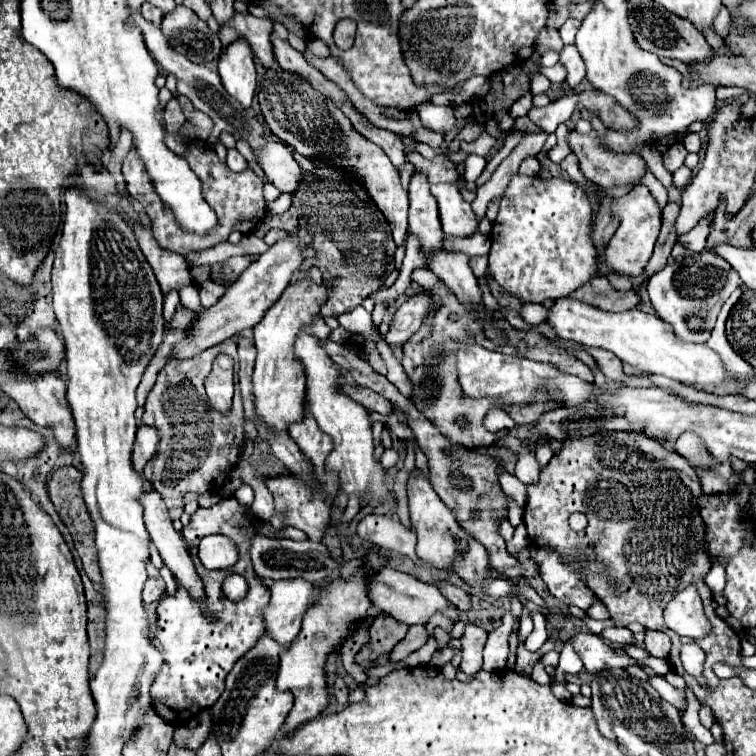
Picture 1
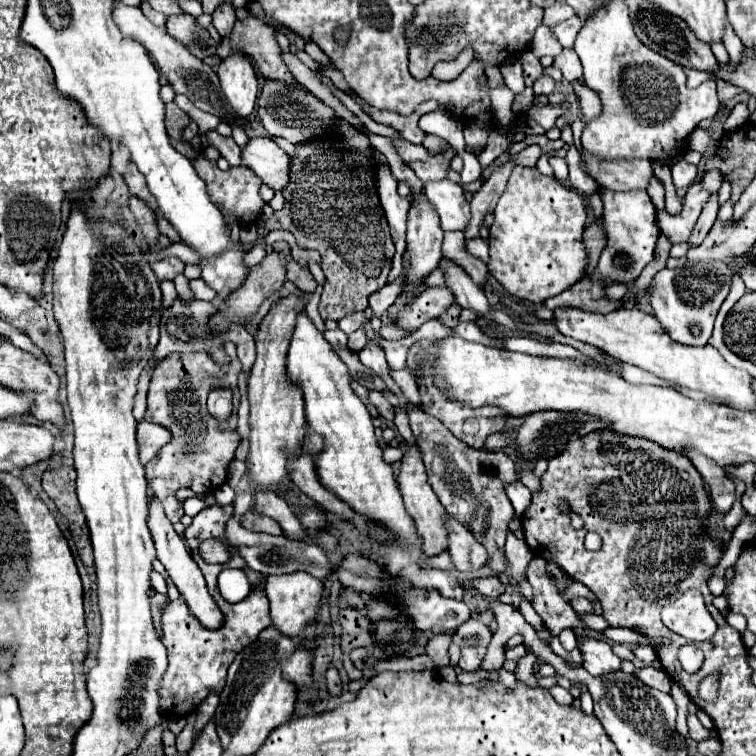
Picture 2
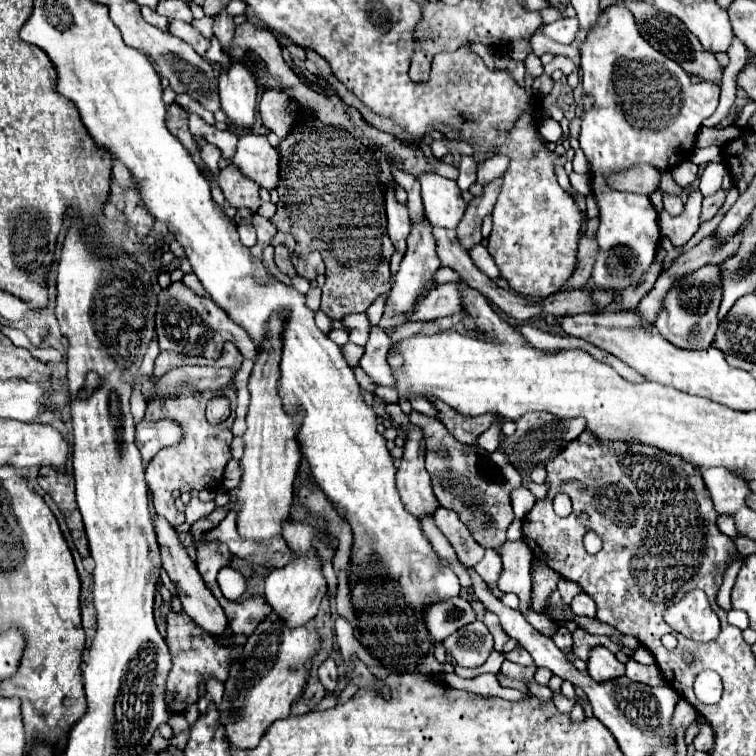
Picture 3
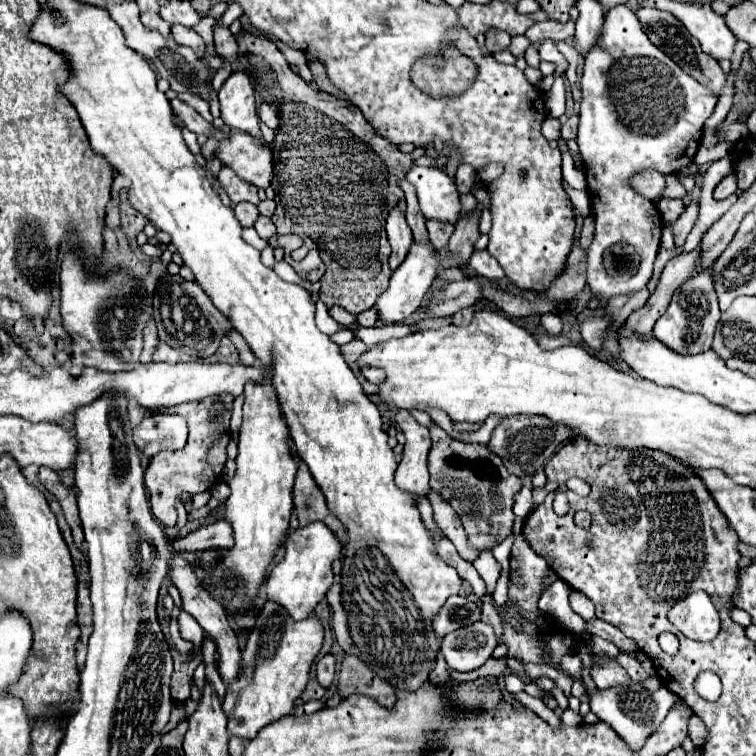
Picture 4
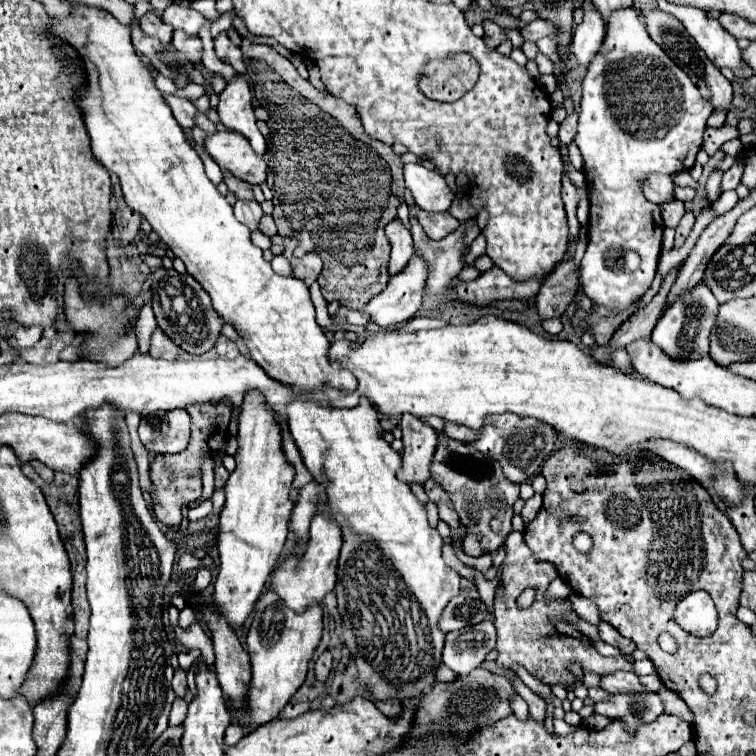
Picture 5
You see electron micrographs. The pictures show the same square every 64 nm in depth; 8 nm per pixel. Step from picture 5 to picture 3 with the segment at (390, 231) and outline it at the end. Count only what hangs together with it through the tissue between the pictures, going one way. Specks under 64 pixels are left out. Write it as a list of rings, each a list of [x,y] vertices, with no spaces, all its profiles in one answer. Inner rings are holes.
[[[388,192],[388,196],[386,196],[386,214],[388,214],[388,236],[390,236],[395,248],[390,259],[390,271],[391,274],[396,274],[404,257],[404,252],[406,252],[406,238],[410,234],[412,224],[408,220],[406,206],[398,204],[394,192]]]

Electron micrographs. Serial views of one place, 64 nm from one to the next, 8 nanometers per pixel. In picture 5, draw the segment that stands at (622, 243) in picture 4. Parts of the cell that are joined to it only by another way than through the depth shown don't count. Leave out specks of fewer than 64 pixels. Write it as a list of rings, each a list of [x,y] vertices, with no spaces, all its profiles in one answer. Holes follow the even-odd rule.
[[[634,8],[614,12],[608,20],[602,48],[582,80],[582,106],[574,138],[584,158],[584,174],[590,196],[588,248],[580,266],[580,284],[584,294],[596,306],[604,306],[612,314],[618,314],[640,300],[650,288],[662,252],[664,222],[660,206],[644,198],[642,182],[654,172],[676,174],[690,170],[702,148],[702,134],[710,114],[712,106],[700,96],[696,84],[692,84],[692,80],[650,38],[640,14]]]

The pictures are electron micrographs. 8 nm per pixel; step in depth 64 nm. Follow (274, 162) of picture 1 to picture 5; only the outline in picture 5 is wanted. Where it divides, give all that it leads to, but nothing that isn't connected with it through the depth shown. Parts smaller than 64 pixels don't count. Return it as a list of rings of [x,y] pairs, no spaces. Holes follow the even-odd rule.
[[[224,130],[206,134],[204,150],[224,172],[234,174],[248,184],[262,184],[266,180],[266,160],[256,156],[248,140],[236,132]]]

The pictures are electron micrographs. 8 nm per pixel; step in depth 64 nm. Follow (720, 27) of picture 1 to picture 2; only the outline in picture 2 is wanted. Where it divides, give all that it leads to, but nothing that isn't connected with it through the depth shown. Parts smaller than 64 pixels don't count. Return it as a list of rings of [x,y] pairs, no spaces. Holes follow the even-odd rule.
[[[726,28],[726,34],[724,34],[724,46],[730,54],[730,64],[732,68],[736,68],[744,56],[744,44],[740,42],[740,38],[734,34],[732,28]]]

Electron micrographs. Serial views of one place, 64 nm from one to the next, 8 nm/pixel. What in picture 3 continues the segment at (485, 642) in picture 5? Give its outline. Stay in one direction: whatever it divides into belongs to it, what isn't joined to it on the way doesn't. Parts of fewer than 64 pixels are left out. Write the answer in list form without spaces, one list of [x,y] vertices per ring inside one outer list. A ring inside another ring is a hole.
[[[472,622],[460,630],[456,630],[454,634],[450,634],[444,640],[444,648],[448,652],[448,656],[454,658],[456,666],[462,668],[478,668],[482,666],[492,648],[494,648],[494,640],[490,630],[482,624],[482,622]]]

